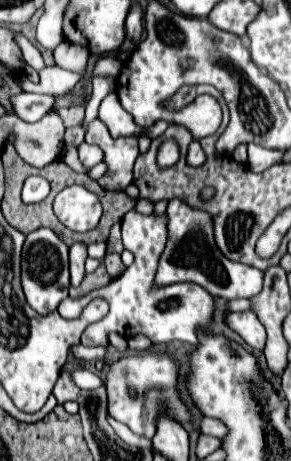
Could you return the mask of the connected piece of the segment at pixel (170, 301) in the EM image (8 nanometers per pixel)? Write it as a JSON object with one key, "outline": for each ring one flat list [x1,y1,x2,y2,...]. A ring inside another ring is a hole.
{"outline":[[135,210,127,212,123,218,123,244,129,252,133,252,135,262,125,268,125,272,111,280,107,286,101,286,97,290,91,290,89,294,81,296,81,298,65,298,59,304,59,314,61,316,69,316,69,318,77,318,81,314,81,310,89,304,89,300,93,298,105,298,111,306,109,314,91,324,83,336,81,336,81,344,83,346,109,346,109,334,117,332,125,338,131,336,147,336,153,344,165,344,171,340,181,340,181,342,189,342,189,344,197,344,197,330,207,330,207,324,211,322,213,316,213,296,197,286,197,284,169,284,159,288,155,284,155,272,157,272,157,260,165,248,167,242,167,216,143,216]]}

